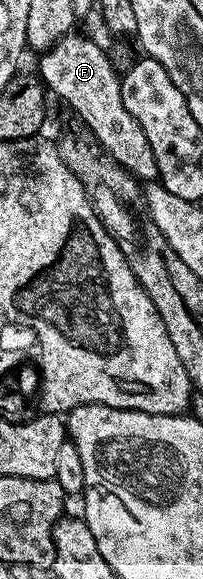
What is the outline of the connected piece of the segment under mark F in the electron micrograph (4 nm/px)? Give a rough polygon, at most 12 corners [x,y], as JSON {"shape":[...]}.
{"shape":[[95,41],[40,53],[42,84],[138,181],[156,181],[143,126]]}

